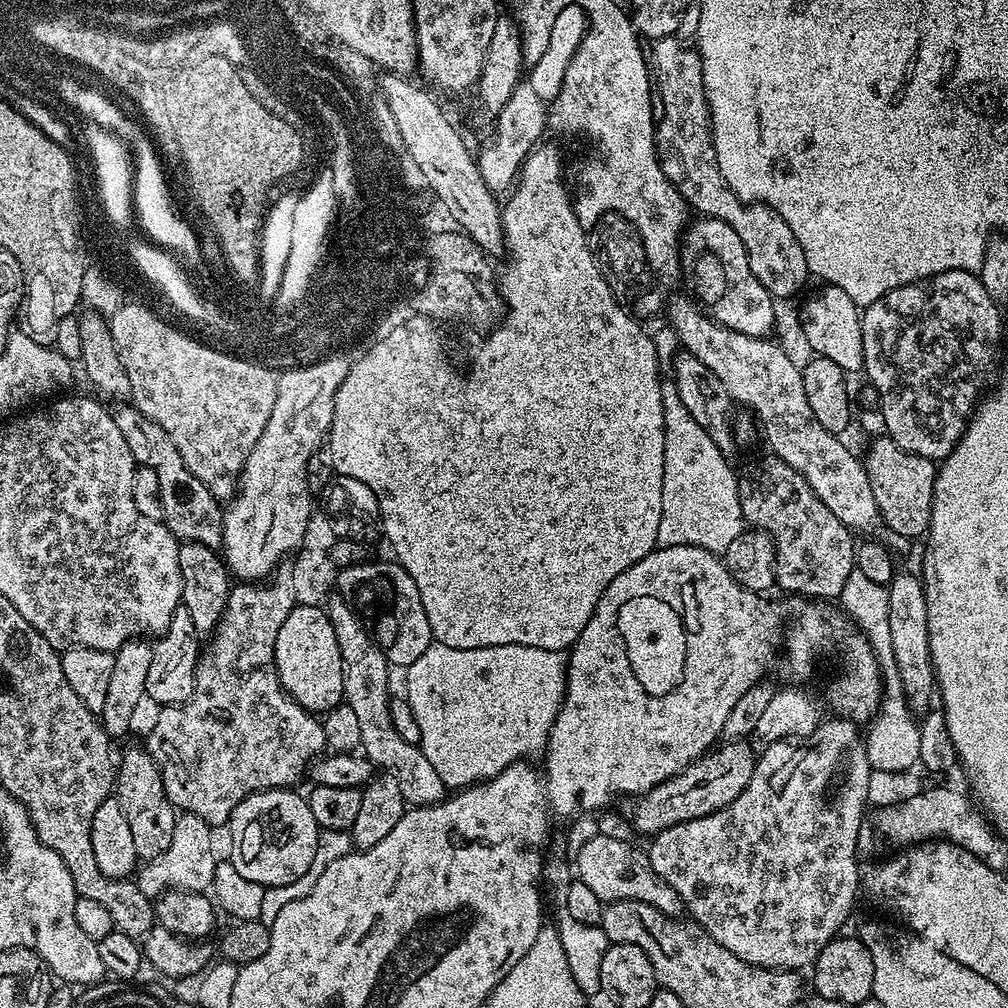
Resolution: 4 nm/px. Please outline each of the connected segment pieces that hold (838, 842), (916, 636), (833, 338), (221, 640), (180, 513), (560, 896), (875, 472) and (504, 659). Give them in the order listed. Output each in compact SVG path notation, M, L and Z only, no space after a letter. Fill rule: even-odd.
M847 718L825 719L811 734L803 738L779 740L767 745L759 753L754 770L754 778L750 778L750 786L730 802L722 810L709 816L694 818L690 822L682 822L678 826L670 826L666 830L657 832L651 837L652 844L646 852L646 858L652 863L652 869L659 874L669 886L676 891L676 895L684 904L687 915L695 920L700 927L718 942L718 946L726 946L730 954L738 954L748 964L762 966L763 968L779 968L781 970L807 969L816 963L818 954L831 940L836 939L840 928L848 920L852 907L856 904L856 892L862 888L862 868L856 865L856 850L861 843L860 830L866 820L864 808L867 800L867 780L872 774L872 767L866 758L865 737L861 729Z
M897 571L886 590L894 660L898 663L903 692L913 712L922 714L931 707L936 692L932 659L929 656L929 630L923 579L916 573Z
M824 284L805 300L800 314L802 332L811 351L815 355L830 358L846 374L858 374L864 369L860 313L857 301L850 298L841 287Z
M280 570L271 578L263 582L240 582L228 593L228 605L224 611L224 616L218 622L216 631L211 633L209 642L203 649L196 665L196 688L192 691L192 697L182 704L170 704L159 709L156 721L152 724L152 729L148 732L146 747L148 753L154 758L154 762L160 766L160 777L164 783L166 794L170 802L181 813L193 812L198 818L202 818L208 824L219 826L227 825L232 818L232 811L240 805L246 797L255 792L265 792L271 788L286 788L296 786L300 780L300 775L309 771L310 765L325 751L326 734L324 725L315 715L309 714L305 708L285 692L282 682L278 678L276 669L276 659L274 658L274 642L278 638L278 630L286 618L290 618L290 610L295 608L297 602L294 596L294 587L291 585L291 571Z
M120 406L120 409L115 409L114 415L118 430L122 430L122 438L126 438L126 446L130 446L130 454L134 454L137 465L154 470L154 474L158 474L158 490L162 502L164 525L181 542L186 540L202 542L202 546L219 549L224 542L224 508L221 501L217 500L214 494L210 494L207 486L198 482L198 478L194 478L194 474L190 474L186 462L182 462L182 454L178 454L178 446L174 446L174 442L170 438L170 434L166 434L166 430L162 430L162 426L158 426L158 422L141 414L135 406Z
M556 829L549 835L548 845L545 848L545 859L543 864L543 874L541 876L545 893L548 895L551 907L556 907L556 927L559 930L559 937L562 938L563 950L566 952L567 961L570 963L571 973L574 974L575 981L586 996L601 993L601 964L602 958L608 949L609 941L605 931L599 925L588 925L570 916L568 910L568 893L570 886L576 880L574 866L570 855L572 849L568 844L567 836ZM573 872L573 874L572 874Z
M880 434L869 446L868 453L862 456L862 461L871 493L874 494L883 520L883 527L889 533L911 538L923 537L928 531L932 513L937 461L910 454L910 450L902 450L902 446L898 446L898 442L894 442L886 434Z
M433 642L413 664L407 665L406 672L408 672L406 699L410 710L414 710L414 718L418 718L420 749L426 754L426 758L430 758L430 766L434 766L434 770L438 770L438 776L442 778L445 787L450 790L463 790L477 782L490 780L502 770L509 768L510 765L523 761L525 758L532 758L528 756L534 755L535 752L543 753L548 747L548 735L564 701L564 689L568 687L568 662L564 652L542 650L538 646L522 646L521 644L482 646L462 650Z

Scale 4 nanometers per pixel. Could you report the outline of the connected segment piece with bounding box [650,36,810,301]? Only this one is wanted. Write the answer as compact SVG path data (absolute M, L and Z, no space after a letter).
M667 36L655 41L650 48L650 72L654 77L654 88L658 93L658 119L656 120L656 157L662 166L662 174L682 194L689 209L696 208L701 217L712 216L715 220L726 222L738 238L742 238L742 246L746 246L750 258L750 270L754 270L754 278L766 286L766 290L777 301L792 296L807 280L810 280L806 254L802 246L798 246L798 238L794 238L794 230L786 226L786 222L768 204L745 204L726 186L724 172L718 170L718 158L712 141L712 115L708 112L706 90L702 82L702 62L695 47L686 45L676 36Z

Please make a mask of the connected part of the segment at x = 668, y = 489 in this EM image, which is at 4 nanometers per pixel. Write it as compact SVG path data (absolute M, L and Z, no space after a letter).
M665 379L660 389L664 424L663 488L662 521L656 545L659 548L698 545L700 549L722 556L746 528L739 475L732 470L731 461L718 450L706 430L694 421L678 395L675 381Z

